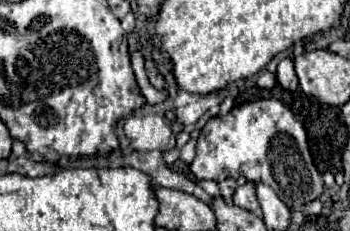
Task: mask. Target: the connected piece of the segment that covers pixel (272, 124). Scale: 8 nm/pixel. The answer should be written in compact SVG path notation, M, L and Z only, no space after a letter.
M274 98L246 102L234 106L226 116L210 118L198 136L196 158L190 164L190 172L198 180L222 182L228 176L244 176L250 182L266 182L292 210L304 208L308 202L320 198L324 190L322 176L308 148L306 128L294 118L286 104Z

